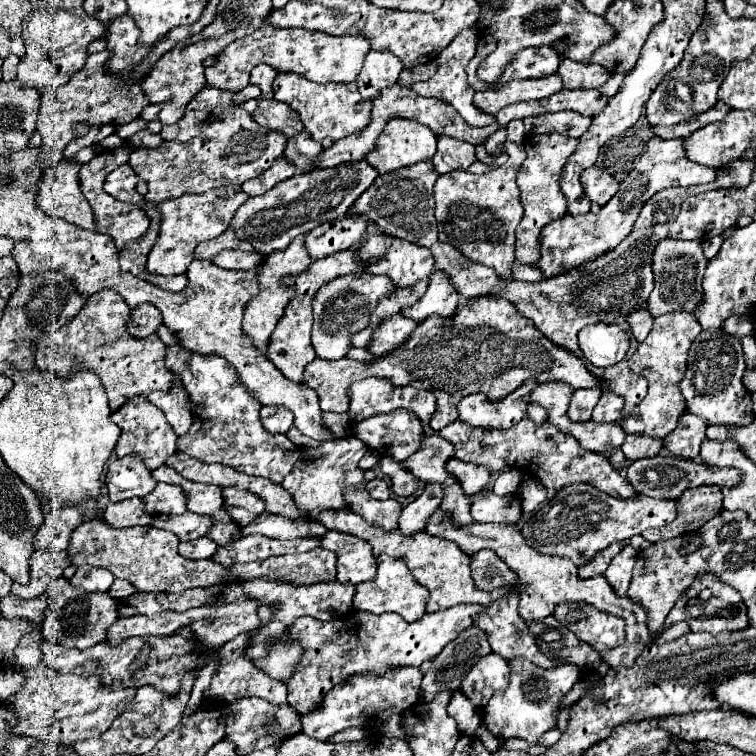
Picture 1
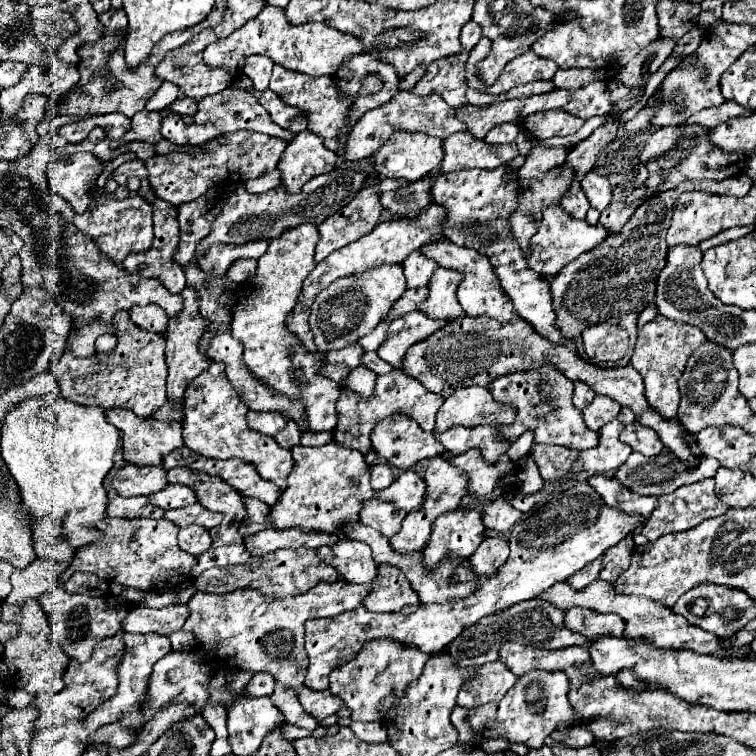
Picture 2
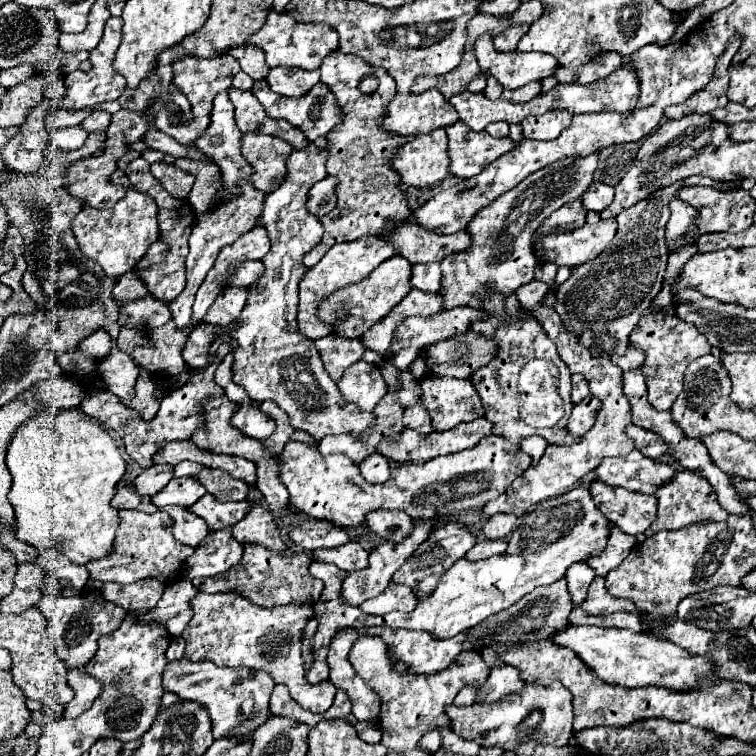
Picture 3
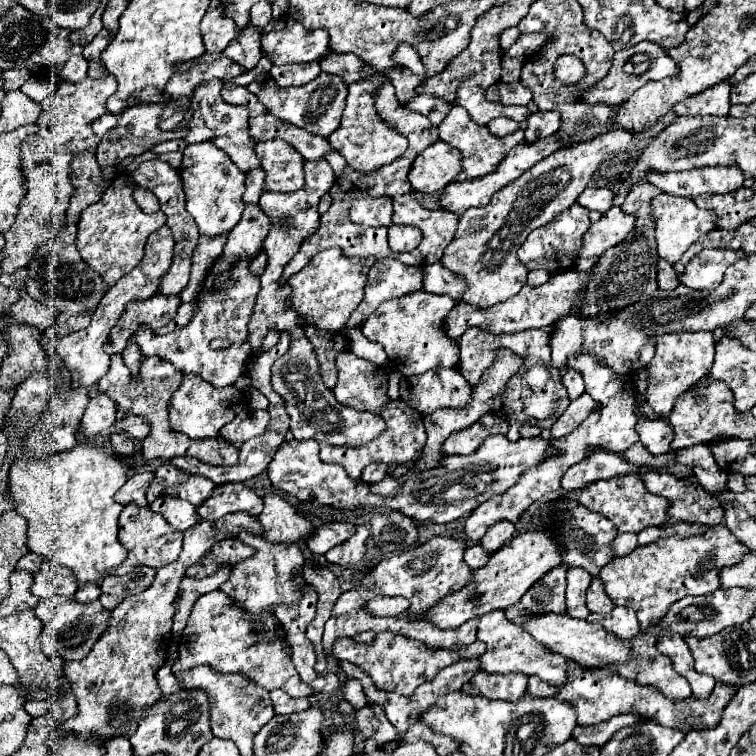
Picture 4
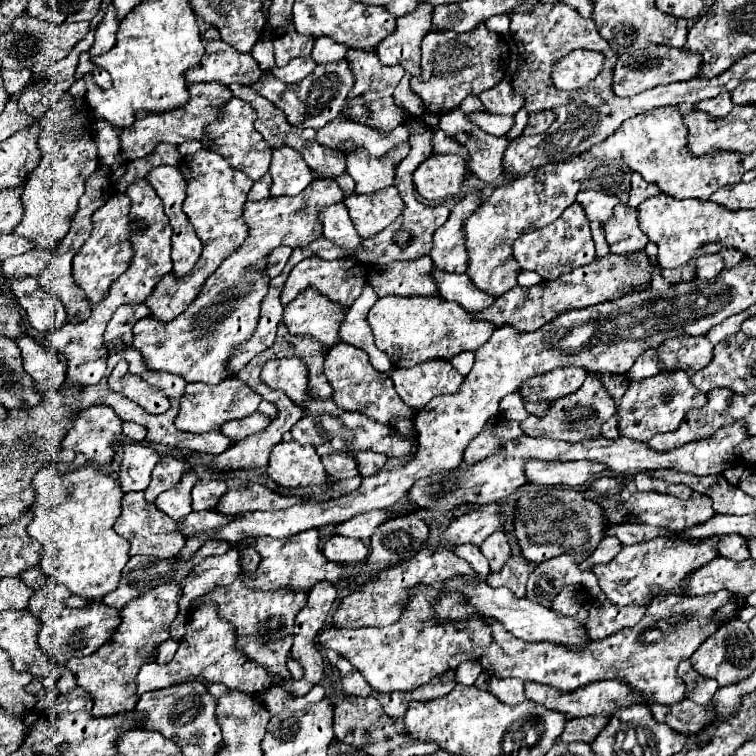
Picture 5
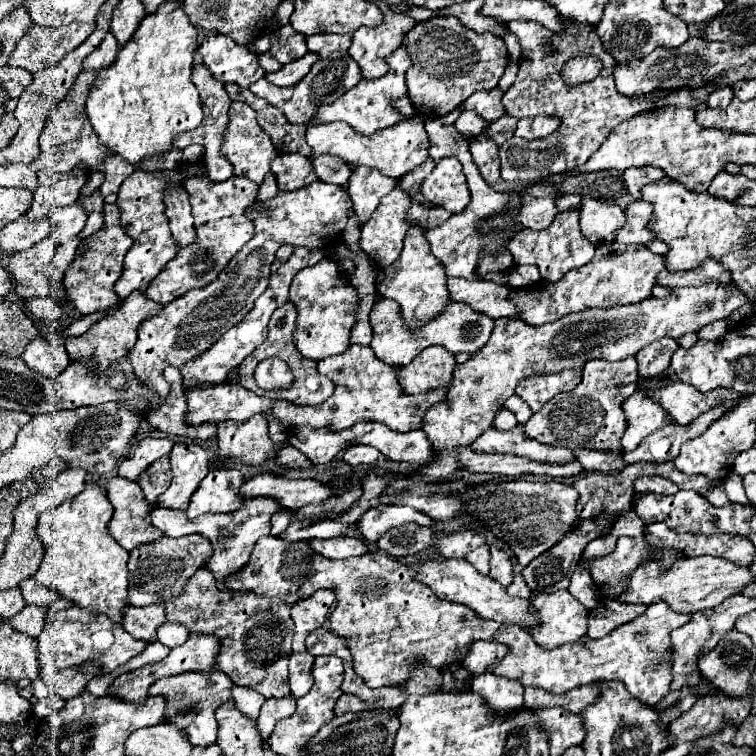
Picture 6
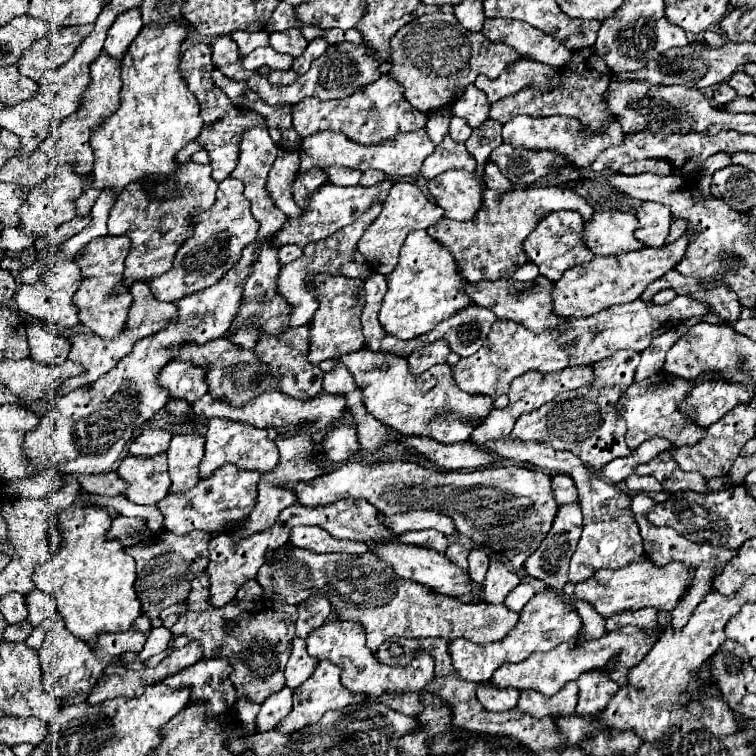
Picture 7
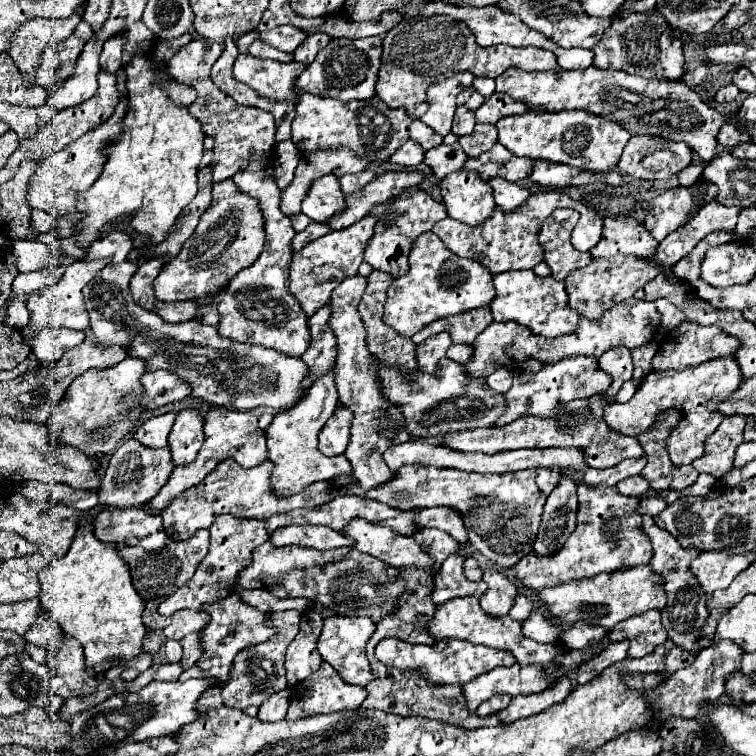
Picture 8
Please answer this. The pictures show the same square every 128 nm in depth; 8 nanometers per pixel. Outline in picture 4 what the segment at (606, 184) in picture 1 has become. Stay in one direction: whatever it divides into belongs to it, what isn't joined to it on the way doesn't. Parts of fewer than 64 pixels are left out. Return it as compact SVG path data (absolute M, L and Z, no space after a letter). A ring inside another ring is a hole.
M588 186L580 196L578 196L578 204L586 206L588 210L598 210L598 212L606 212L612 206L614 200L614 192L610 188L596 188L596 186Z

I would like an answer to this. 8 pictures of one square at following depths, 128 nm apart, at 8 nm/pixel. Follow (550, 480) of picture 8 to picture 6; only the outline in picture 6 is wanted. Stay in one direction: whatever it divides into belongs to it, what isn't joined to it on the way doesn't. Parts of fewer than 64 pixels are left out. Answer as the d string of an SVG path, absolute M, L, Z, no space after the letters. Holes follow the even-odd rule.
M638 462L638 464L630 464L626 466L622 472L618 472L616 476L614 474L600 474L600 472L592 472L588 476L584 476L582 480L576 480L572 482L572 486L578 490L580 498L576 502L576 512L580 518L590 518L594 516L594 512L598 512L598 508L606 508L606 512L614 514L622 514L622 512L628 512L630 510L630 500L632 500L632 484L634 484L634 478L640 478L644 474L650 476L652 474L658 474L658 476L664 476L664 478L674 478L676 474L676 468L672 468L670 462L662 462L662 464L650 464L650 462Z

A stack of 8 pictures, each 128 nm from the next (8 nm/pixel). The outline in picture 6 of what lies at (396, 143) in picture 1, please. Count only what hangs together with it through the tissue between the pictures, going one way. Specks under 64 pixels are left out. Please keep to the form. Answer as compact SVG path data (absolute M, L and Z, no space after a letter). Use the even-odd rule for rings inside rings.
M440 160L432 174L422 182L422 194L428 202L450 214L462 214L470 204L470 190L458 160Z

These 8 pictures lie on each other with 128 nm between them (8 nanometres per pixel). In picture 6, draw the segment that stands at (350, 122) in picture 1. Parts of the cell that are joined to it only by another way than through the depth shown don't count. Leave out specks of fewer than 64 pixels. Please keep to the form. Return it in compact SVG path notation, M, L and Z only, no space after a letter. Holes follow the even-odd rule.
M308 52L306 56L290 62L290 64L286 64L286 66L284 66L282 70L278 70L278 72L266 72L264 78L266 78L268 82L276 84L276 86L294 86L298 80L302 80L302 78L308 74L310 66L312 66L316 60L318 60L318 54L316 54L316 52Z

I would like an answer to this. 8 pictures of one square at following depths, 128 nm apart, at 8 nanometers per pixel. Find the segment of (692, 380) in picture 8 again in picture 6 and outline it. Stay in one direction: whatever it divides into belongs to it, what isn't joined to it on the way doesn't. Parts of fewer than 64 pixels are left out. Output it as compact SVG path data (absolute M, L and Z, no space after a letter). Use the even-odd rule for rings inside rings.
M640 388L626 402L622 402L622 410L628 420L628 428L622 436L622 448L626 452L636 450L642 438L646 438L648 434L672 424L668 412L660 406L660 402L652 400L652 396L642 392Z

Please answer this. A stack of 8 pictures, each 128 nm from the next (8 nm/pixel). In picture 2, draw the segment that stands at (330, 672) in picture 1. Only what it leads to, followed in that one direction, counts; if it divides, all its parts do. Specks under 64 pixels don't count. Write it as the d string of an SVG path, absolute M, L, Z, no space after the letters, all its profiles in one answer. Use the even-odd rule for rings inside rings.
M588 482L572 484L572 488L562 490L554 496L554 502L542 510L524 516L510 532L510 558L492 576L476 574L470 560L458 564L450 576L450 582L476 582L478 588L466 598L456 598L446 604L420 604L414 614L386 612L376 614L358 606L350 612L342 612L334 618L316 618L306 622L306 652L310 658L308 674L304 684L312 690L326 690L328 676L334 666L348 662L358 654L362 642L372 638L394 638L398 642L418 646L422 652L436 654L444 650L464 628L478 622L480 618L506 610L518 602L530 600L546 592L556 582L568 580L588 562L600 558L610 546L618 544L622 538L632 534L640 526L640 516L628 516L624 512L612 510L602 504L602 498Z

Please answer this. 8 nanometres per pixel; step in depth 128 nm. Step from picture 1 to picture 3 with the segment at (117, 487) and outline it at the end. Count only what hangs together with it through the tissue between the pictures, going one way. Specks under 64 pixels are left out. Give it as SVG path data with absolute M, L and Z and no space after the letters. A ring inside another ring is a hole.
M168 464L166 466L150 466L140 476L134 478L134 488L140 494L154 496L156 492L160 492L170 482L170 478L174 478L172 466L168 466Z

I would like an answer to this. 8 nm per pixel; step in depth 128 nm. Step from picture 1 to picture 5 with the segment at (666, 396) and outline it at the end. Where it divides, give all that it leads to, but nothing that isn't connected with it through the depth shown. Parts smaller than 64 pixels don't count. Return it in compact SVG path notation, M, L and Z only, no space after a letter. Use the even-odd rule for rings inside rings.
M676 336L658 348L660 370L664 368L702 368L712 356L712 344L704 336Z

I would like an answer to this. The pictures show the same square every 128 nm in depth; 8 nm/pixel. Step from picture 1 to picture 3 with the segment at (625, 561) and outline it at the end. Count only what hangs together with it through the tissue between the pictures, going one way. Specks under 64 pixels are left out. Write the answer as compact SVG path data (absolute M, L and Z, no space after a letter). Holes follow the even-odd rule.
M612 526L608 544L602 550L602 554L588 556L586 564L590 564L590 568L596 570L596 576L606 576L606 572L616 568L628 556L628 552L634 548L634 544L636 544L634 536L626 536L618 526Z

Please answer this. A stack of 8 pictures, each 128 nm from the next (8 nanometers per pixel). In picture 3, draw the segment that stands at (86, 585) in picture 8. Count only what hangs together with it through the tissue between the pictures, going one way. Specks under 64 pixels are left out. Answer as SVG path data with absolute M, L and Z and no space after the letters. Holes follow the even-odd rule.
M46 408L46 416L36 416L28 424L22 424L10 442L6 454L6 466L12 474L12 490L8 500L16 512L16 538L32 544L36 550L58 550L74 564L86 566L90 560L110 556L114 534L118 528L118 510L110 506L116 486L126 474L126 460L122 458L116 440L86 414L76 408Z

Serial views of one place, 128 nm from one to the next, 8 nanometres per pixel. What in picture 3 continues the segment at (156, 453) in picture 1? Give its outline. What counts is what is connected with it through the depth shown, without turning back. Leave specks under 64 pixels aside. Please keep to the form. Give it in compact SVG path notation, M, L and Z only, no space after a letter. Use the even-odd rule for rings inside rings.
M214 355L213 362L206 368L206 370L198 370L198 372L192 372L190 374L190 380L172 390L160 404L160 410L156 414L154 420L142 420L142 416L138 416L138 412L134 412L132 408L128 406L122 406L118 402L118 398L110 392L100 392L100 394L92 394L92 396L86 396L80 404L80 408L96 418L98 422L102 422L106 428L112 428L116 430L122 440L124 440L124 446L126 446L126 452L130 454L130 458L134 462L138 462L140 466L148 468L152 466L152 456L154 452L164 444L164 442L170 442L170 440L188 440L196 430L204 428L206 424L206 414L204 414L204 404L208 400L214 400L214 398L222 398L224 396L224 388L218 386L214 382L214 374L220 365L221 361Z

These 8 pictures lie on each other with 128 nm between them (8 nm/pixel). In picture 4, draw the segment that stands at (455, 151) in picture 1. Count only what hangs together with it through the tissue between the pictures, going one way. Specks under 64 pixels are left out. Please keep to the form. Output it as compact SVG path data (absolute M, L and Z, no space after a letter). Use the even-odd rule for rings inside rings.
M454 104L448 112L448 116L442 120L442 124L438 126L440 132L440 140L444 140L446 144L450 144L452 148L462 152L462 170L468 178L482 178L486 174L492 174L494 168L498 168L498 164L504 160L504 156L520 142L524 142L524 130L516 130L514 134L508 134L504 138L496 138L488 132L486 126L474 124L474 120L470 118L470 114Z

